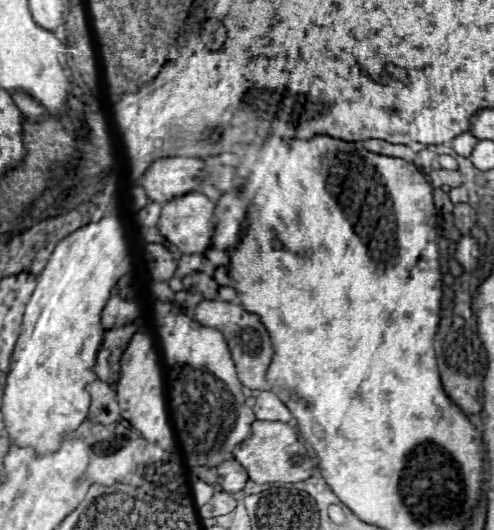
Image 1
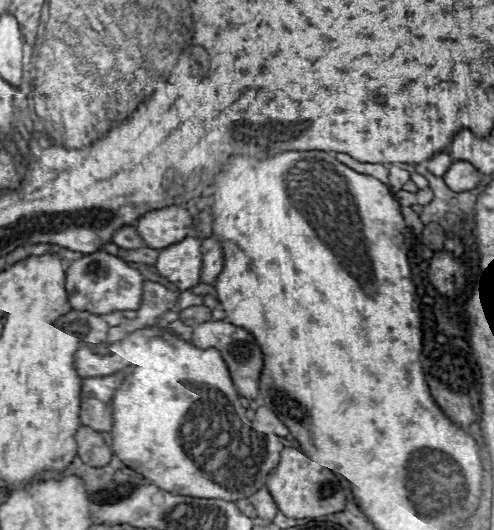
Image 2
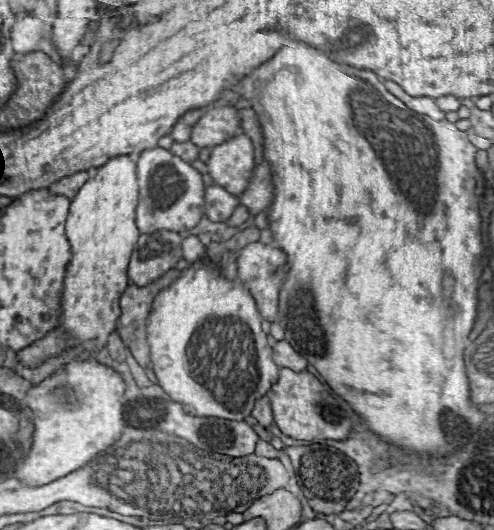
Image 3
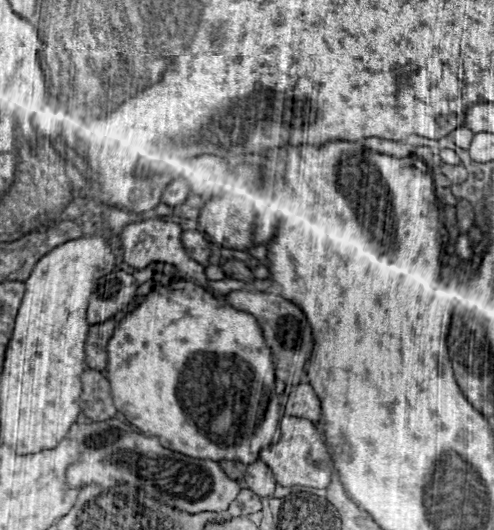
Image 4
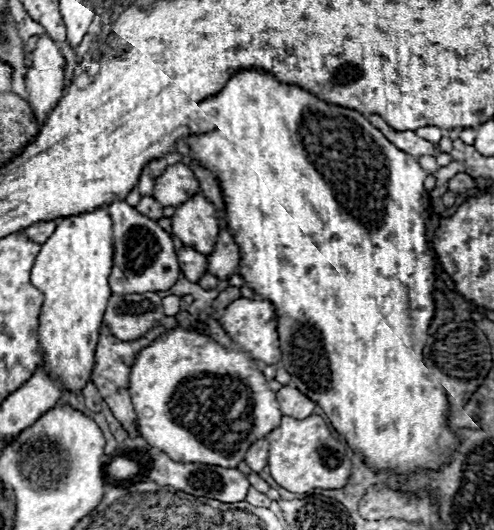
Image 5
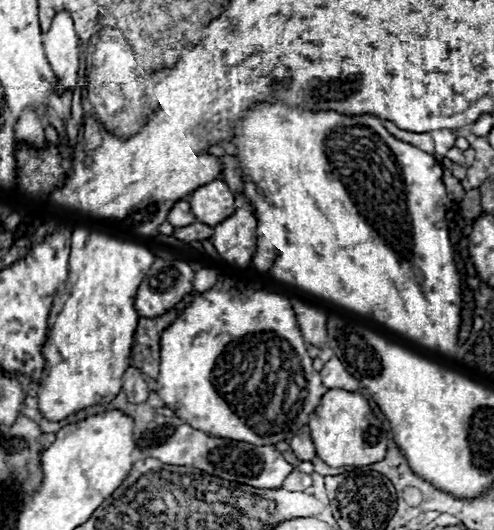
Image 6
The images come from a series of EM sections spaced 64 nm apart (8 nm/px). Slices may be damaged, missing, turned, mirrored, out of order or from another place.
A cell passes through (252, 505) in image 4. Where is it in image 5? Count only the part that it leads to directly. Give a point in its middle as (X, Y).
(258, 499)

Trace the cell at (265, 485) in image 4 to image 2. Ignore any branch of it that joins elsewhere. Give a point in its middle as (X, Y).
(265, 505)

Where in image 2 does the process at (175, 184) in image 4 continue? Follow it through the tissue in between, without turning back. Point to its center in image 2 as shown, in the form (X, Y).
(127, 238)

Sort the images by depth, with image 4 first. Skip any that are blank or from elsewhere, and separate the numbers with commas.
4, 1, 2, 6, 3, 5

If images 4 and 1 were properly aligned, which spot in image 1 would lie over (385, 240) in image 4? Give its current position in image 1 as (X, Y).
(383, 248)

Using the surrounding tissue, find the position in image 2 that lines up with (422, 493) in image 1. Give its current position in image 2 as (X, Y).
(431, 503)

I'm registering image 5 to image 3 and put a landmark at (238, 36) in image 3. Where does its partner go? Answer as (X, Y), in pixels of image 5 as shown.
(176, 71)

